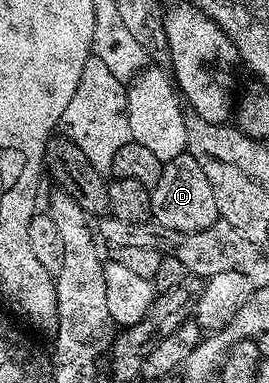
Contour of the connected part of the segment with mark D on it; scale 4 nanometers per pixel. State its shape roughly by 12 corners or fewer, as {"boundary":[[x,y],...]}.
{"boundary":[[191,154],[164,162],[150,217],[173,232],[220,221],[213,184]]}

